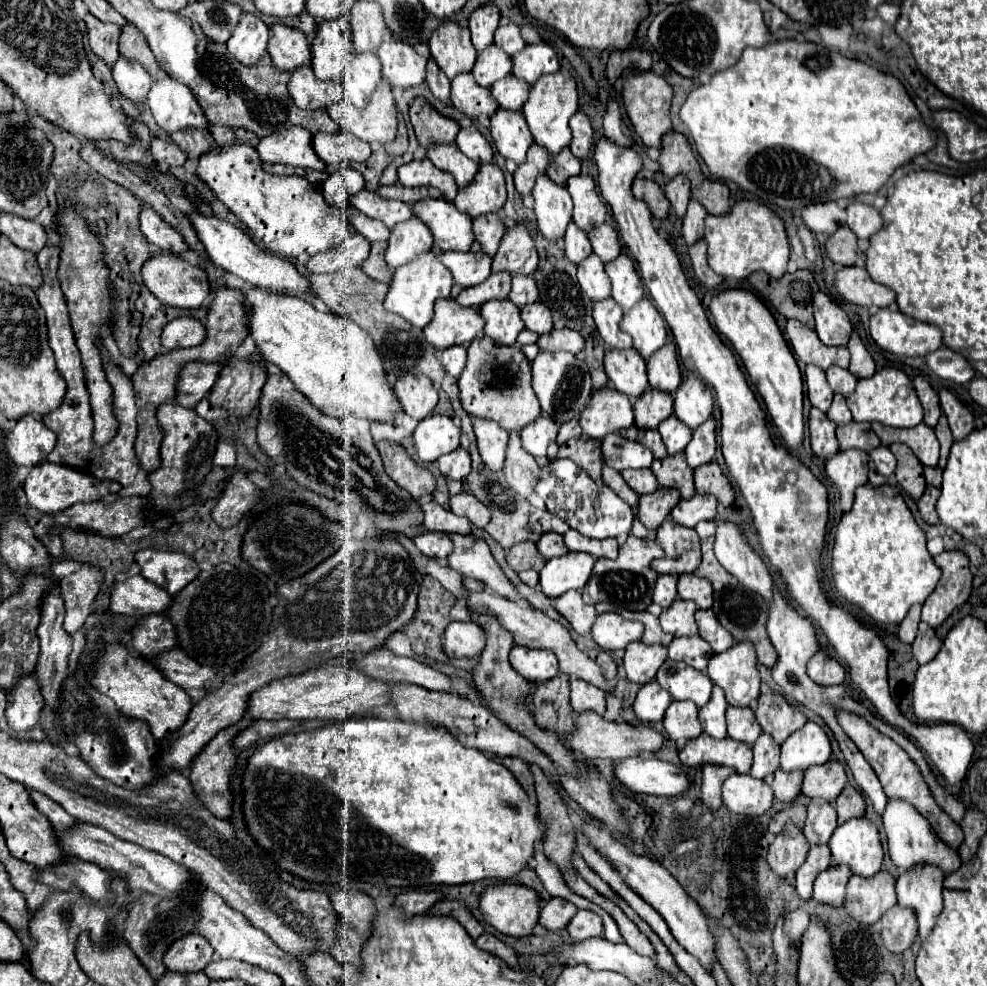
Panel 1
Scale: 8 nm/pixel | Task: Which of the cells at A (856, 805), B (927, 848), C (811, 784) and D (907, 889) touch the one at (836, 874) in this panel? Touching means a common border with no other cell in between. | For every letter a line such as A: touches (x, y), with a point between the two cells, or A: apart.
A: apart
B: apart
C: apart
D: apart

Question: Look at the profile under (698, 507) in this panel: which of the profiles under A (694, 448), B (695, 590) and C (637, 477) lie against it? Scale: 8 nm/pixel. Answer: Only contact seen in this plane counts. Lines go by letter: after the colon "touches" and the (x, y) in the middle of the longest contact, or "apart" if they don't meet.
A: apart
B: apart
C: apart

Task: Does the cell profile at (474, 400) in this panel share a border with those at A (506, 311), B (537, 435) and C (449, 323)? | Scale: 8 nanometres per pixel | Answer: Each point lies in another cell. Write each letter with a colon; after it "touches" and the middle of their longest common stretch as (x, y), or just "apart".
A: touches (496, 342)
B: touches (530, 423)
C: touches (474, 339)

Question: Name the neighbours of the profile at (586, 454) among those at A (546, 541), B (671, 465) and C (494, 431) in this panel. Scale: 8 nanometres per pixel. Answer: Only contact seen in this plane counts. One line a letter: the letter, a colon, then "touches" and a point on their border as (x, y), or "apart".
A: apart
B: apart
C: apart

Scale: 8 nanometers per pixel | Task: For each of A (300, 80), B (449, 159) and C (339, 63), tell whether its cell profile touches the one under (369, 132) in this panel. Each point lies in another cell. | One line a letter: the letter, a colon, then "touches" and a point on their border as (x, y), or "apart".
A: touches (334, 102)
B: apart
C: apart

